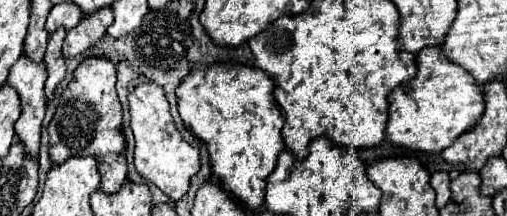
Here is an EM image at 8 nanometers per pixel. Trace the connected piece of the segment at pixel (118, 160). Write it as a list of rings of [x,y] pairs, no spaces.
[[[90,56],[76,70],[56,106],[50,132],[50,160],[64,162],[70,156],[94,156],[102,178],[102,190],[114,192],[126,180],[126,142],[122,134],[122,106],[116,96],[116,66],[108,58]]]

